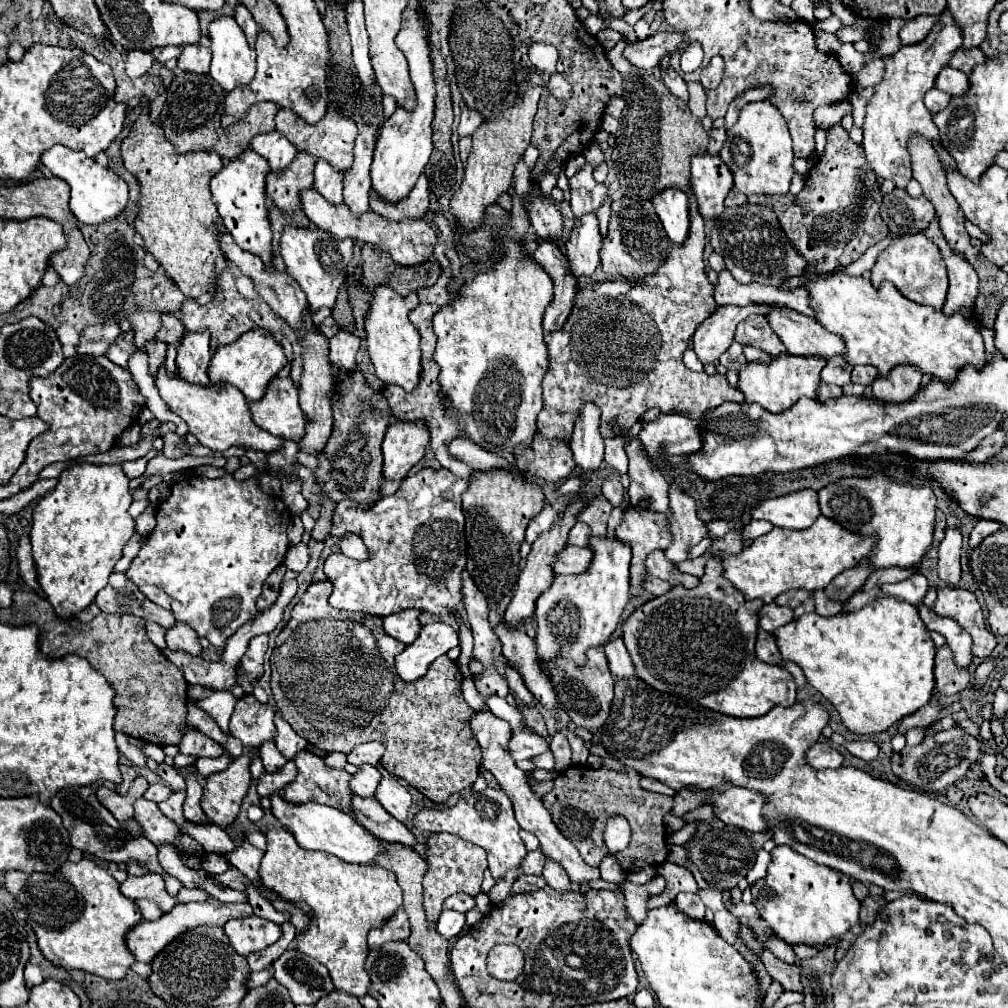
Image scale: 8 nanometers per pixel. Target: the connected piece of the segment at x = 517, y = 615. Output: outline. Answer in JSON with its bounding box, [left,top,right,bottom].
[506,502,584,628]

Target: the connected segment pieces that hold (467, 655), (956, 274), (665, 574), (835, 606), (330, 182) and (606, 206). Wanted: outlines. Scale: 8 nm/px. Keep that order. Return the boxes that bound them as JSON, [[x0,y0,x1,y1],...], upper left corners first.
[[456,614,473,677],[923,218,978,316],[646,552,698,588],[812,590,842,616],[314,160,344,204],[597,196,612,241]]

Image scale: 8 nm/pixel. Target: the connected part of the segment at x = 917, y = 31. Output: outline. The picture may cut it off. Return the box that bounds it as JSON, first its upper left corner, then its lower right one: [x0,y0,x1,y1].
[900,16,938,46]

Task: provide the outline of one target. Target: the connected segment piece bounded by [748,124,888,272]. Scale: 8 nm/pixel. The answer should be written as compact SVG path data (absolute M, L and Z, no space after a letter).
M838 124L838 126L832 126L828 130L826 152L818 160L818 164L810 170L806 188L798 196L794 196L794 194L750 196L748 200L752 204L770 206L776 212L778 222L780 222L788 242L798 250L798 254L802 254L806 258L806 262L808 262L806 268L810 268L810 272L832 272L836 268L852 264L870 246L878 244L882 238L888 236L888 228L878 214L878 208L880 208L880 202L882 202L882 196L878 192L878 184L880 184L880 180L876 180L876 174L870 172L870 166L866 164L862 148L858 144L854 144L848 138L848 132L842 130L842 126Z

